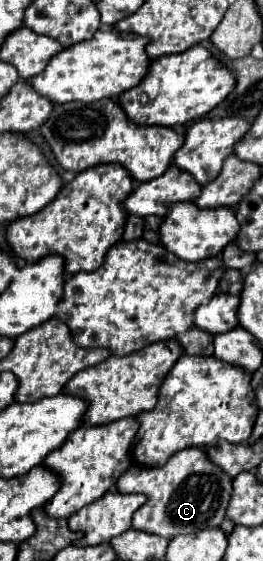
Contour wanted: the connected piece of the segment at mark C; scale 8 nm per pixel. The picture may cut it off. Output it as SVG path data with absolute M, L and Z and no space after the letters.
M204 449L178 451L168 459L164 467L132 465L116 481L116 491L122 495L128 493L146 495L146 503L132 517L132 529L160 535L166 539L218 527L224 521L230 489L232 479L222 469L208 461Z

